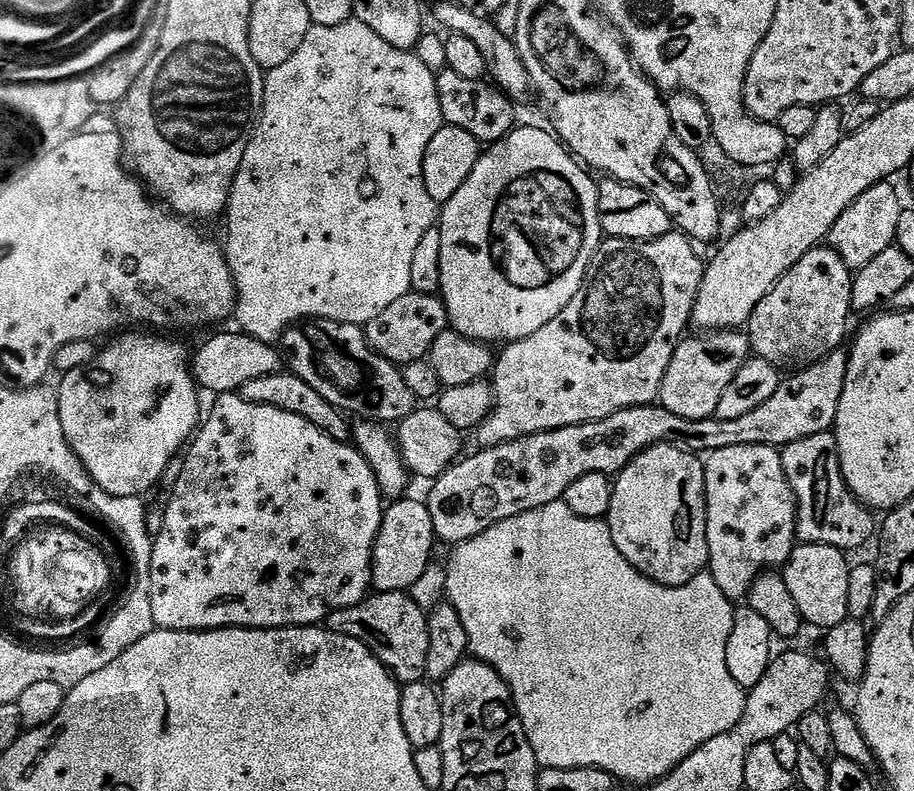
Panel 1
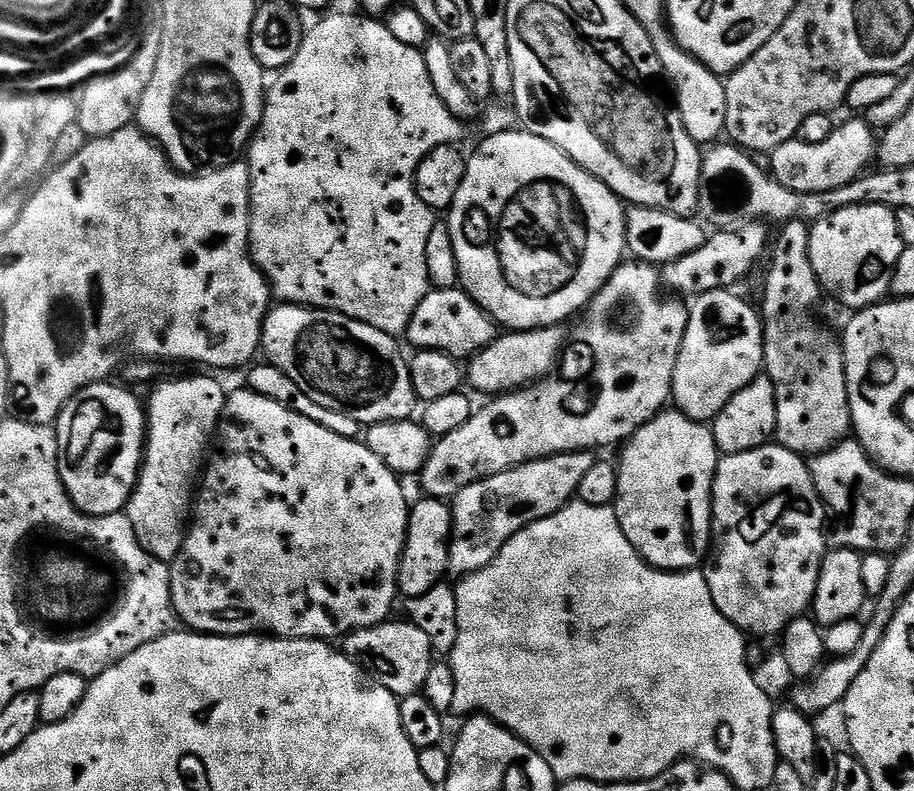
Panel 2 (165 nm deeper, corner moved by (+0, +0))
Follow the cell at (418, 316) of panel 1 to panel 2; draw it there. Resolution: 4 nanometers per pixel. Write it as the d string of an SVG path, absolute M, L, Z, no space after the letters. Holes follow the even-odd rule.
M457 286L455 288L432 288L412 311L412 317L408 322L406 331L406 340L413 345L413 349L419 350L429 348L430 350L438 350L439 352L448 352L457 358L471 357L472 353L478 348L495 340L498 335L497 325L491 316L487 316L484 311L478 307L474 301L469 298L467 292L463 288Z

